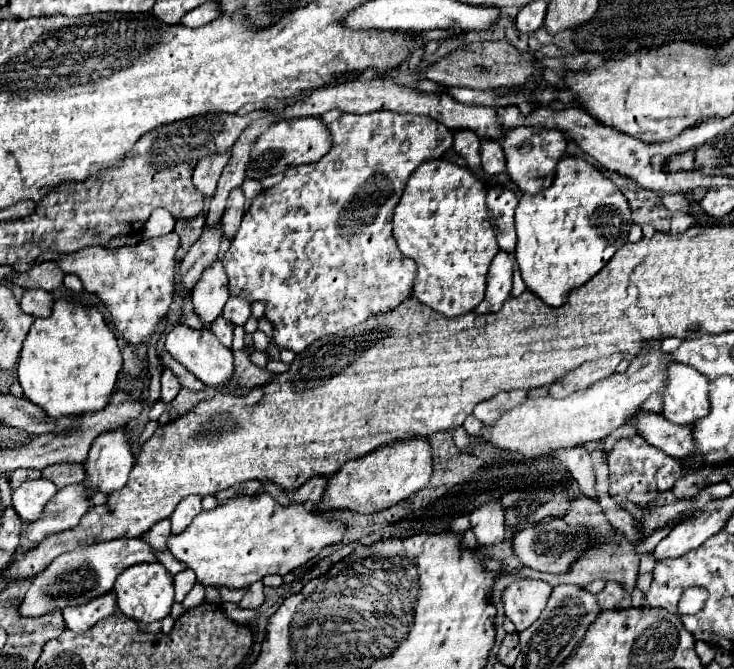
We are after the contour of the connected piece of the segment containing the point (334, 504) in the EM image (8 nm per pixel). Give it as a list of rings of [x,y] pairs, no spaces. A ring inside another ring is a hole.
[[[407,438],[401,442],[391,442],[373,450],[371,454],[349,460],[337,474],[331,476],[329,486],[325,490],[323,500],[319,502],[319,510],[335,510],[349,508],[355,512],[379,512],[389,508],[411,494],[423,490],[433,474],[433,446],[427,438]]]

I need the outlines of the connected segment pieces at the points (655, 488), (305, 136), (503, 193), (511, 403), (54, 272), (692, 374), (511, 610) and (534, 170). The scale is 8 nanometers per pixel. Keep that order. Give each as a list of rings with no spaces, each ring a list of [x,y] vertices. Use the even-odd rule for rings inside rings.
[[[631,436],[631,438],[619,440],[615,444],[615,448],[607,454],[607,462],[609,462],[609,480],[611,480],[609,494],[617,502],[635,502],[637,506],[647,504],[651,494],[673,488],[675,480],[681,474],[677,458],[671,458],[665,452],[653,448],[641,436]]]
[[[291,118],[291,120],[281,120],[271,126],[271,130],[265,130],[251,154],[251,162],[247,164],[247,178],[263,180],[267,176],[273,176],[277,172],[285,172],[291,166],[301,166],[301,164],[311,164],[317,162],[321,156],[325,156],[333,146],[331,132],[327,124],[321,118]]]
[[[489,188],[487,196],[487,208],[491,214],[491,224],[497,234],[499,248],[503,250],[513,250],[515,248],[515,224],[513,224],[513,212],[517,206],[517,196],[509,188]]]
[[[511,390],[497,394],[495,398],[489,398],[487,402],[481,402],[475,406],[473,416],[479,418],[483,424],[495,424],[507,410],[513,410],[515,406],[523,404],[527,400],[527,392],[523,390]]]
[[[43,262],[37,264],[27,274],[15,274],[13,282],[23,288],[43,288],[43,290],[55,290],[63,284],[65,272],[59,268],[57,262]]]
[[[675,360],[665,362],[667,380],[663,386],[663,414],[675,424],[691,424],[707,414],[709,378],[691,366]]]
[[[517,578],[503,590],[503,610],[505,616],[515,624],[517,632],[525,630],[531,626],[531,622],[535,622],[535,618],[539,618],[549,594],[551,586],[533,578]]]
[[[513,128],[501,138],[501,146],[507,160],[507,174],[523,194],[539,194],[551,186],[555,176],[555,164],[565,154],[565,136],[561,130],[545,128]]]

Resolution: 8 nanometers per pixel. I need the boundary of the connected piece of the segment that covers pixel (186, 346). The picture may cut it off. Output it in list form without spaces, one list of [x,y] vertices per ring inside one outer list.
[[[177,324],[165,338],[165,350],[207,386],[223,386],[233,378],[233,352],[225,348],[211,330],[193,330]]]

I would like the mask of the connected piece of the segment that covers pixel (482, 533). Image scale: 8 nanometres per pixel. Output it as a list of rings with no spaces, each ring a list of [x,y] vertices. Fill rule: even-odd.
[[[497,500],[479,506],[471,514],[471,530],[475,532],[477,544],[481,548],[495,546],[505,540],[505,526],[503,526],[503,506]]]

